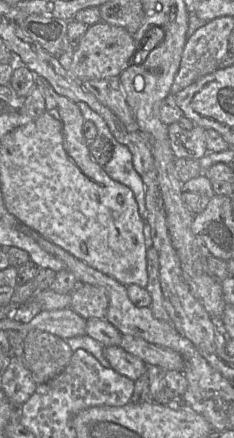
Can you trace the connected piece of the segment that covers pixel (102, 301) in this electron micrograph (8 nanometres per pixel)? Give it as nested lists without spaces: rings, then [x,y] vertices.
[[[80,284],[71,295],[69,308],[80,317],[85,320],[105,318],[109,299],[103,288],[90,284]]]

